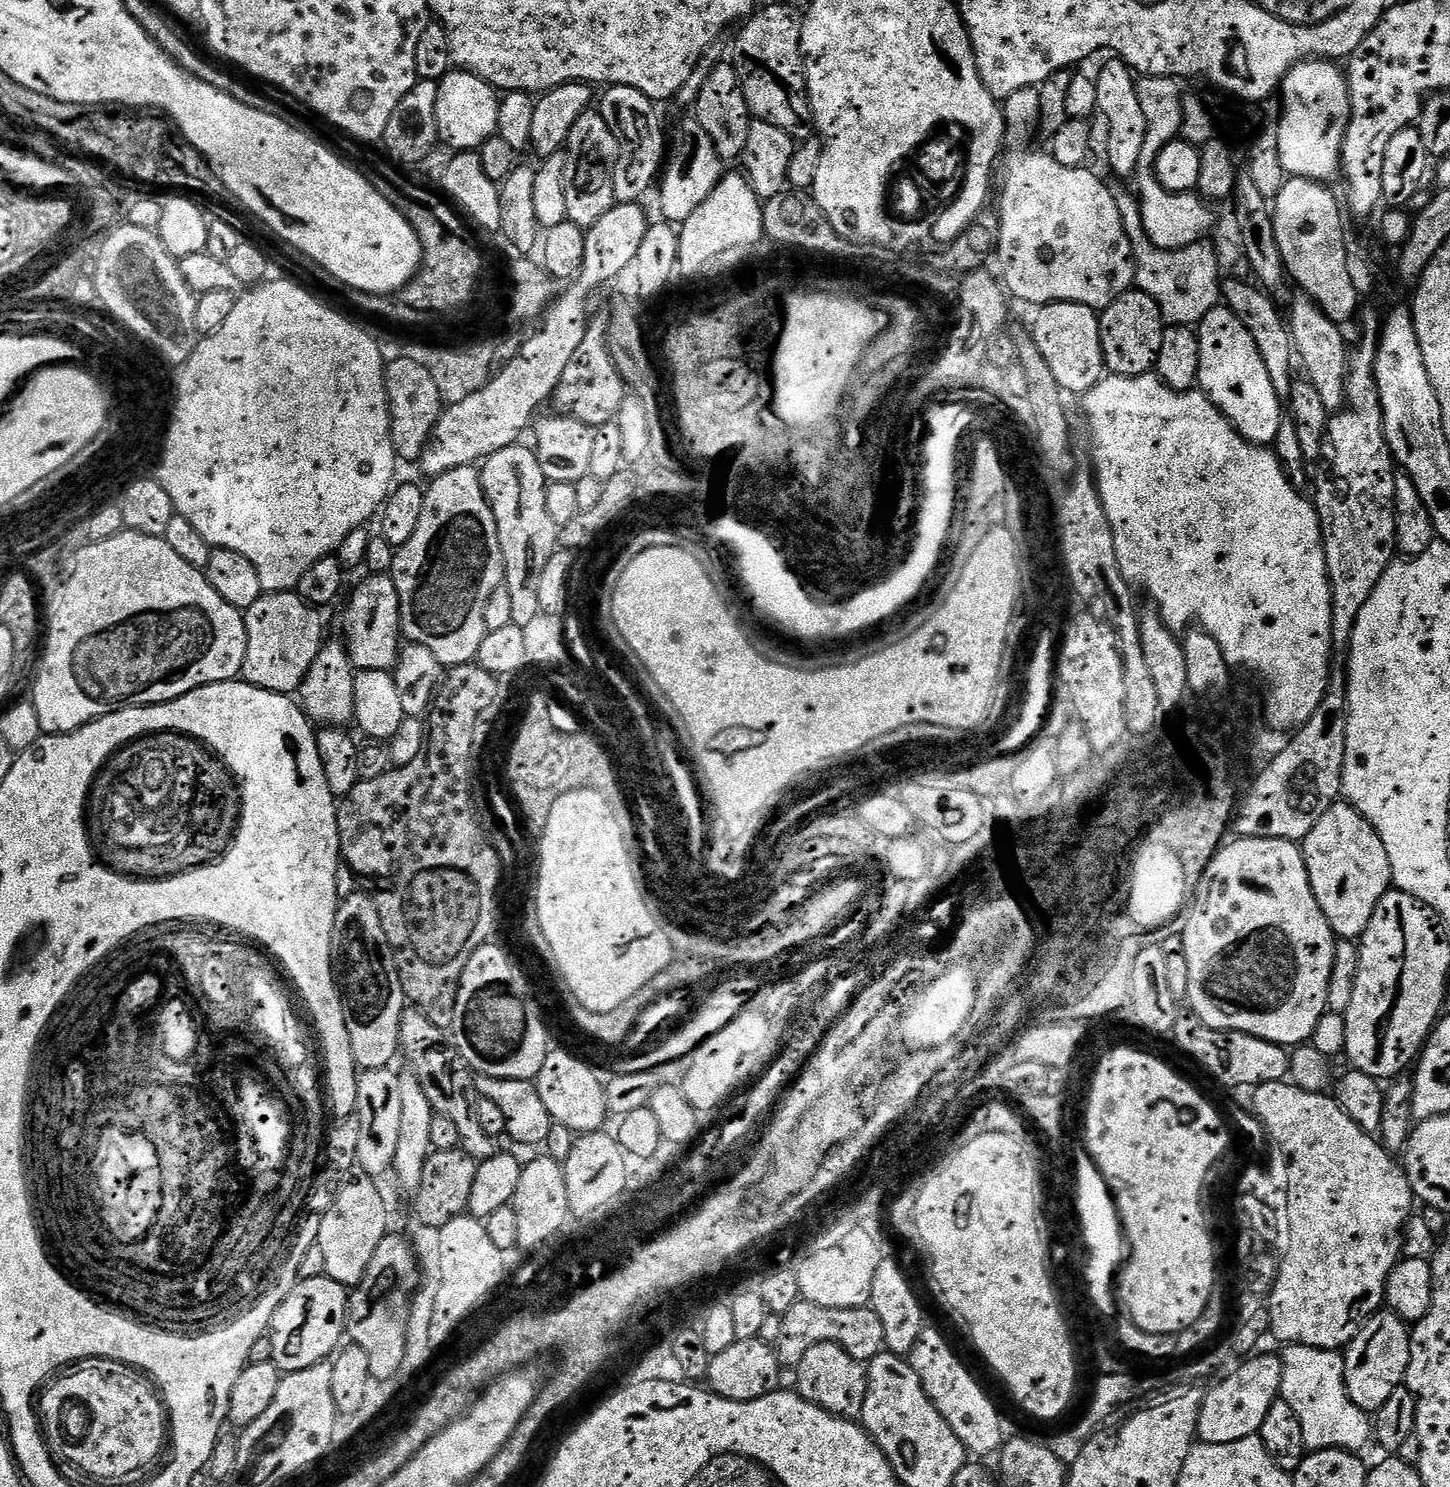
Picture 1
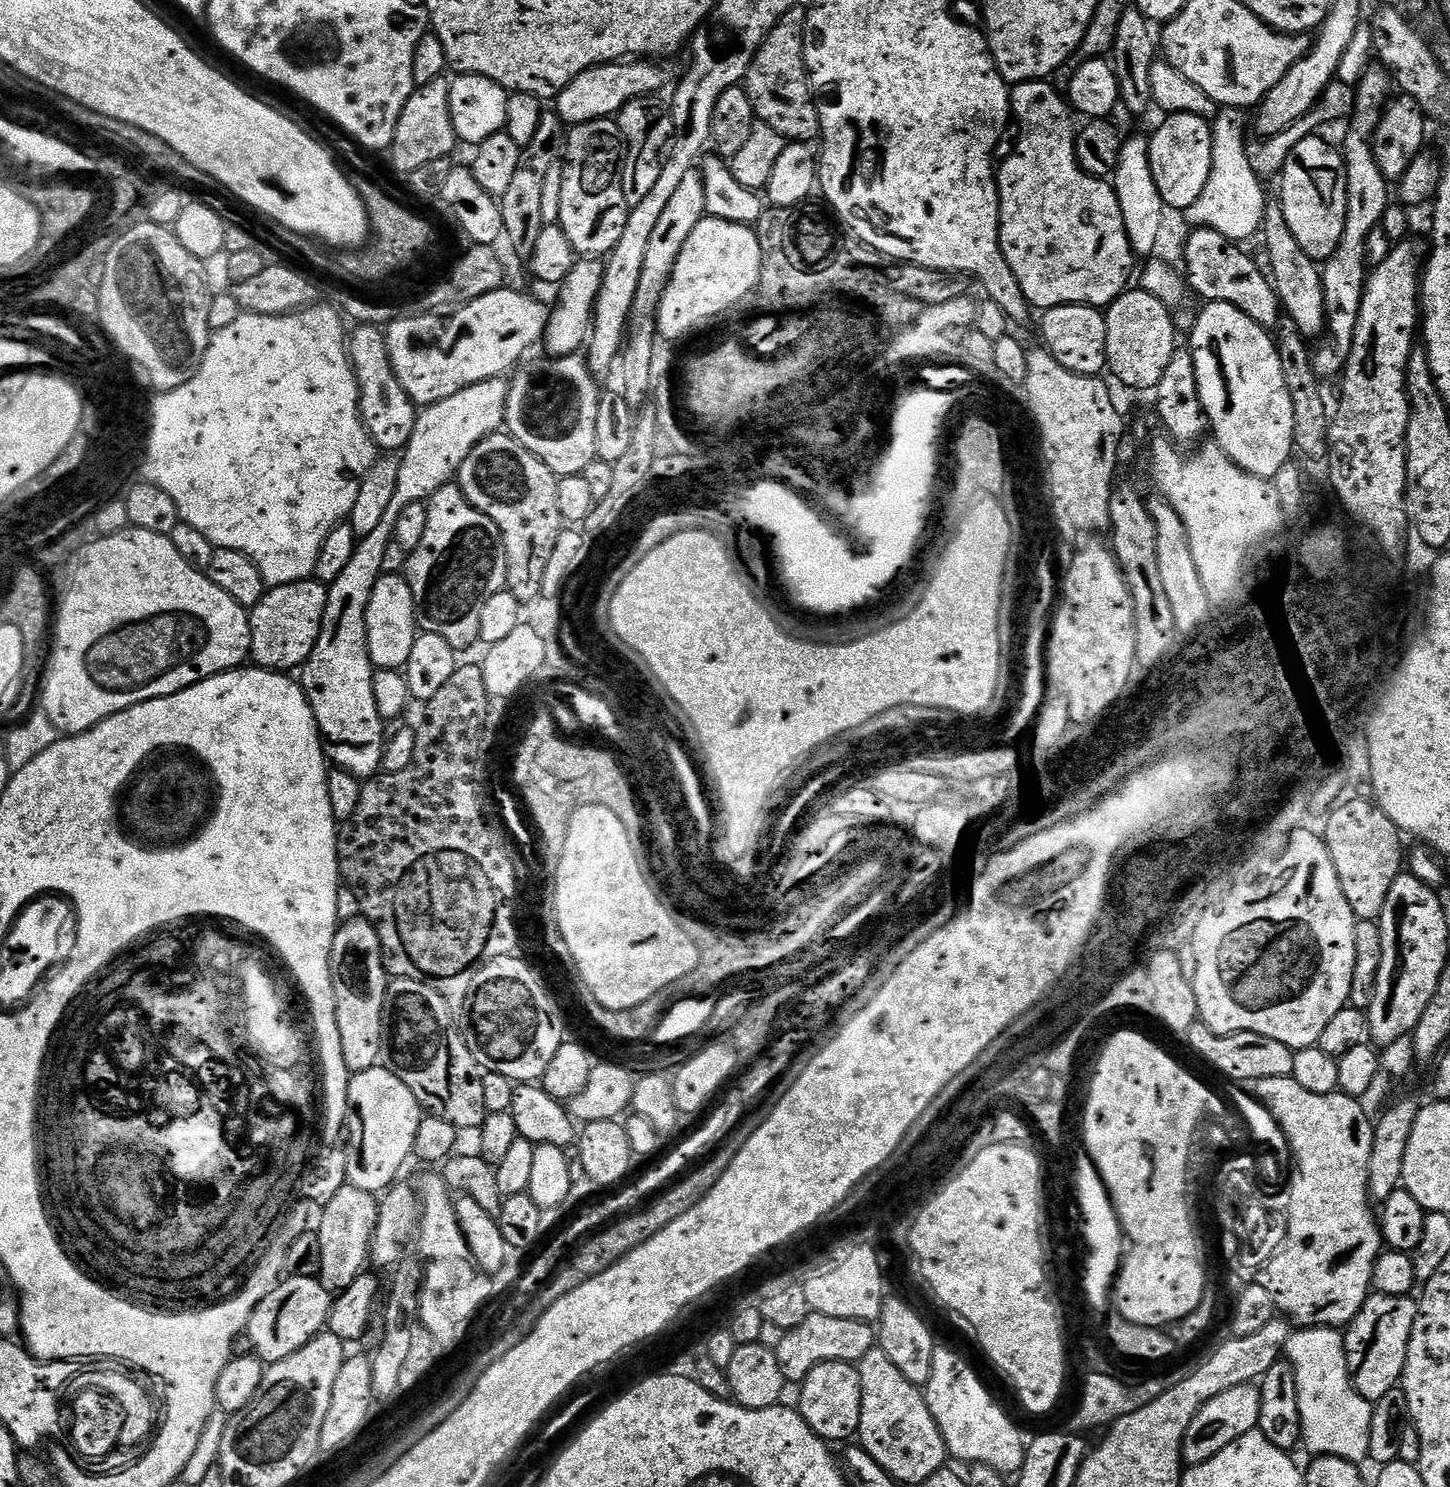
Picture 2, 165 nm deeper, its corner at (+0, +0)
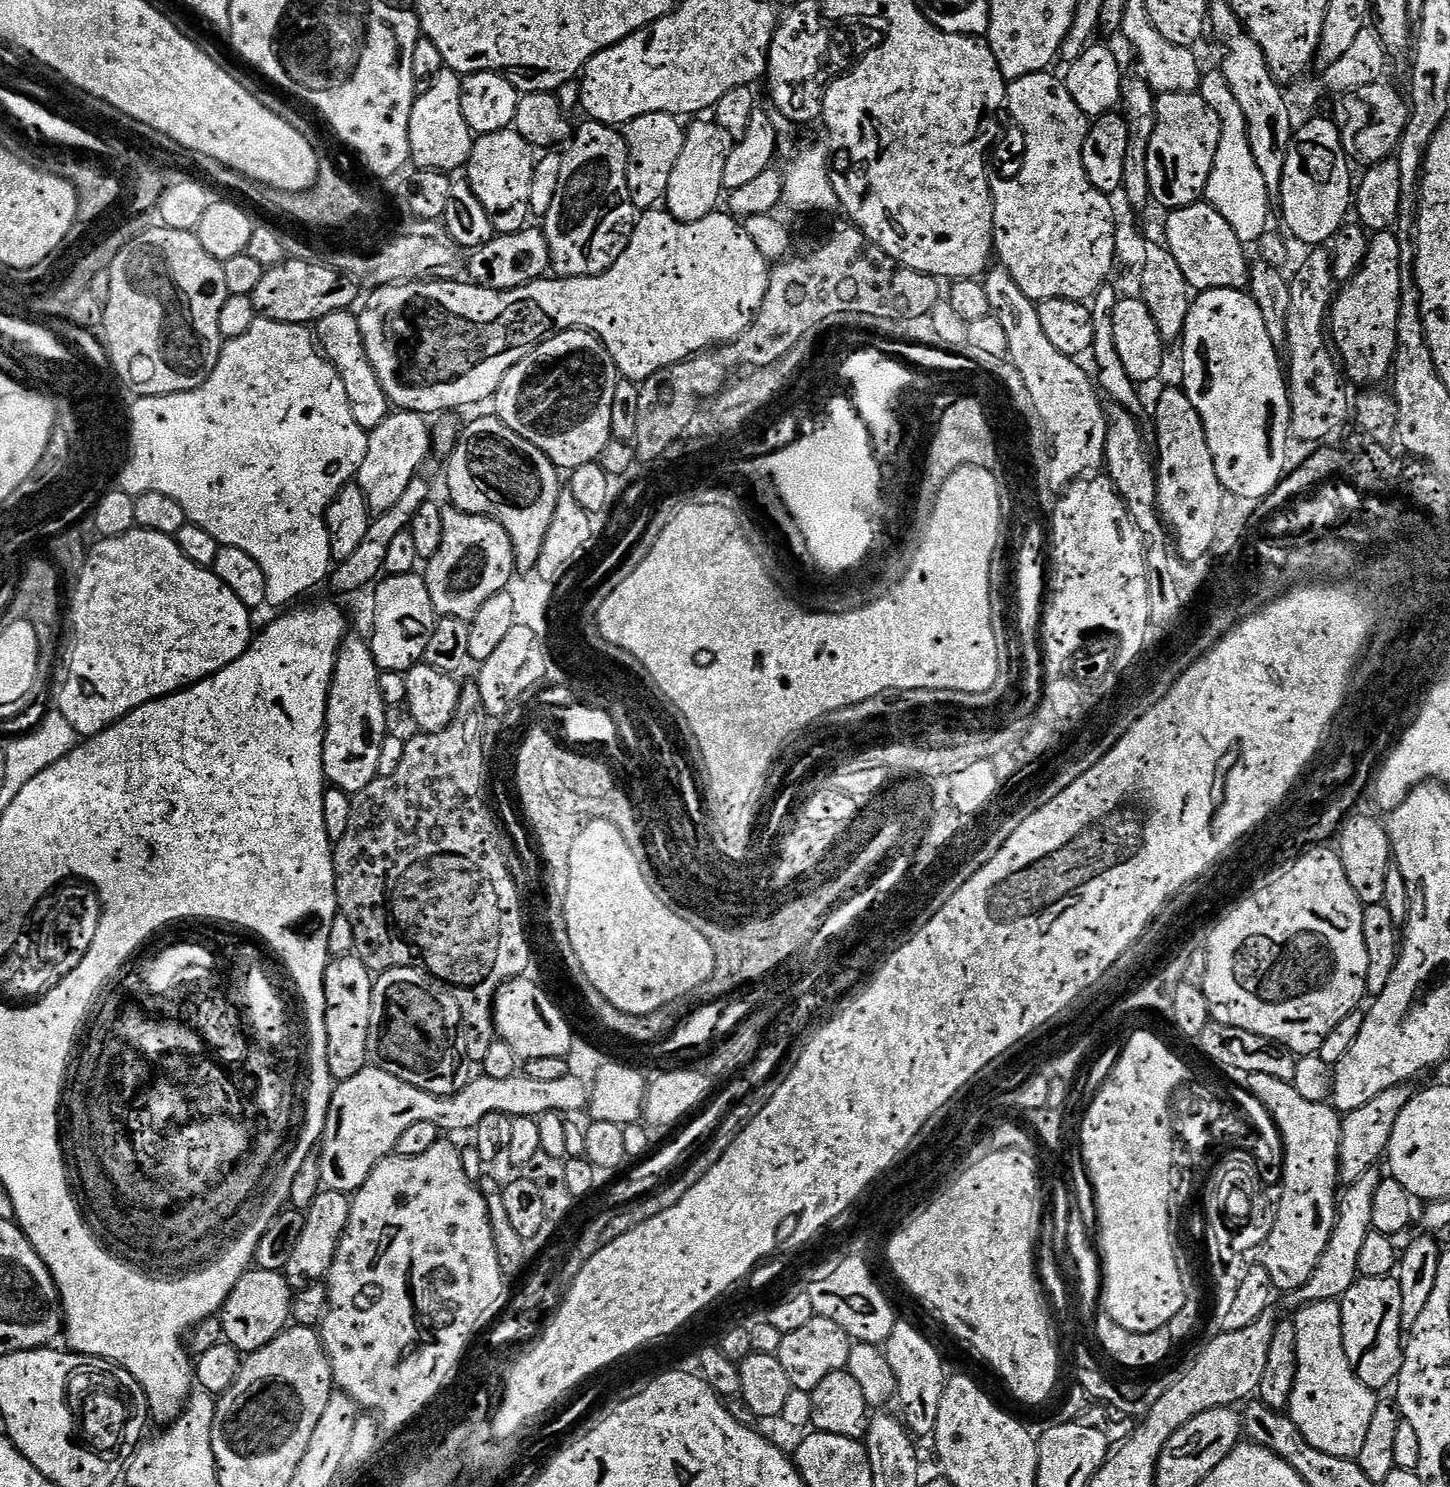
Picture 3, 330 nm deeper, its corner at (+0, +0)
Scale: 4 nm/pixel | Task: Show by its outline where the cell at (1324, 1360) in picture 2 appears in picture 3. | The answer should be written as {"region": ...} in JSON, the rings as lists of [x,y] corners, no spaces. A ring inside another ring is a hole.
{"region":[[[1331,1300],[1305,1304],[1295,1313],[1294,1321],[1297,1332],[1297,1378],[1293,1384],[1287,1411],[1298,1430],[1302,1430],[1306,1442],[1310,1442],[1310,1446],[1322,1450],[1322,1454],[1334,1454],[1334,1458],[1355,1460],[1358,1454],[1362,1454],[1362,1445],[1366,1442],[1366,1429],[1370,1426],[1370,1417],[1374,1415],[1378,1396],[1373,1389],[1358,1382],[1356,1371],[1346,1358],[1339,1303]]]}

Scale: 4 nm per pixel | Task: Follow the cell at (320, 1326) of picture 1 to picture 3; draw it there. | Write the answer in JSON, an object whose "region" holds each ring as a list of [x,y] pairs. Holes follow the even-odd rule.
{"region":[[[249,1270],[234,1286],[226,1298],[219,1320],[223,1328],[223,1339],[233,1344],[242,1354],[257,1352],[266,1346],[277,1334],[289,1327],[292,1320],[292,1298],[294,1289],[288,1283],[287,1275],[281,1272]]]}

